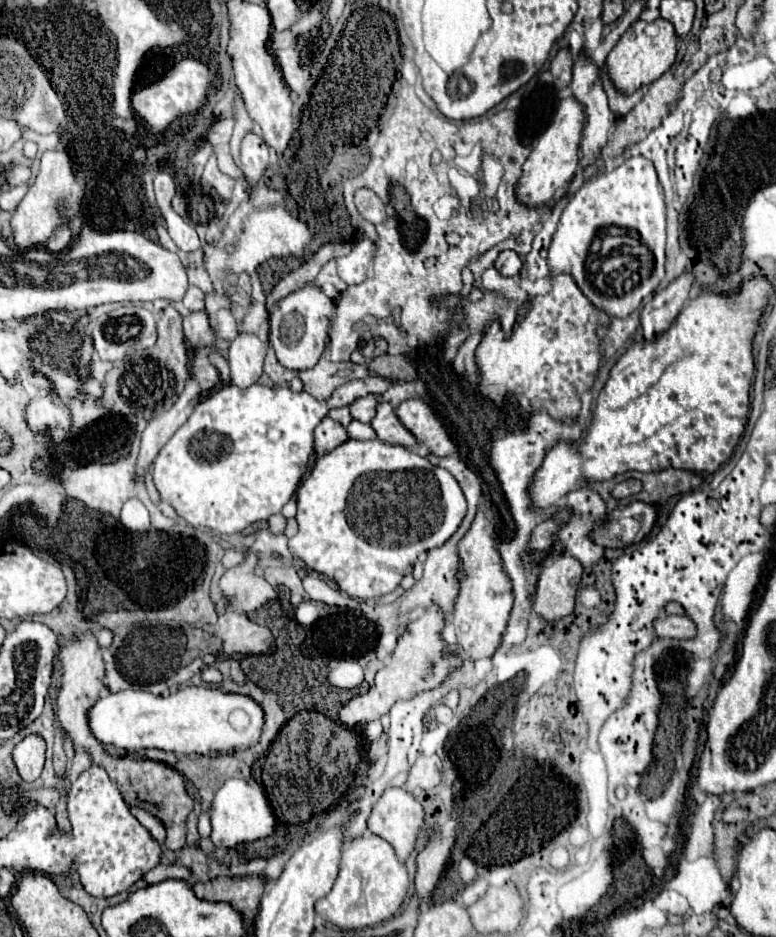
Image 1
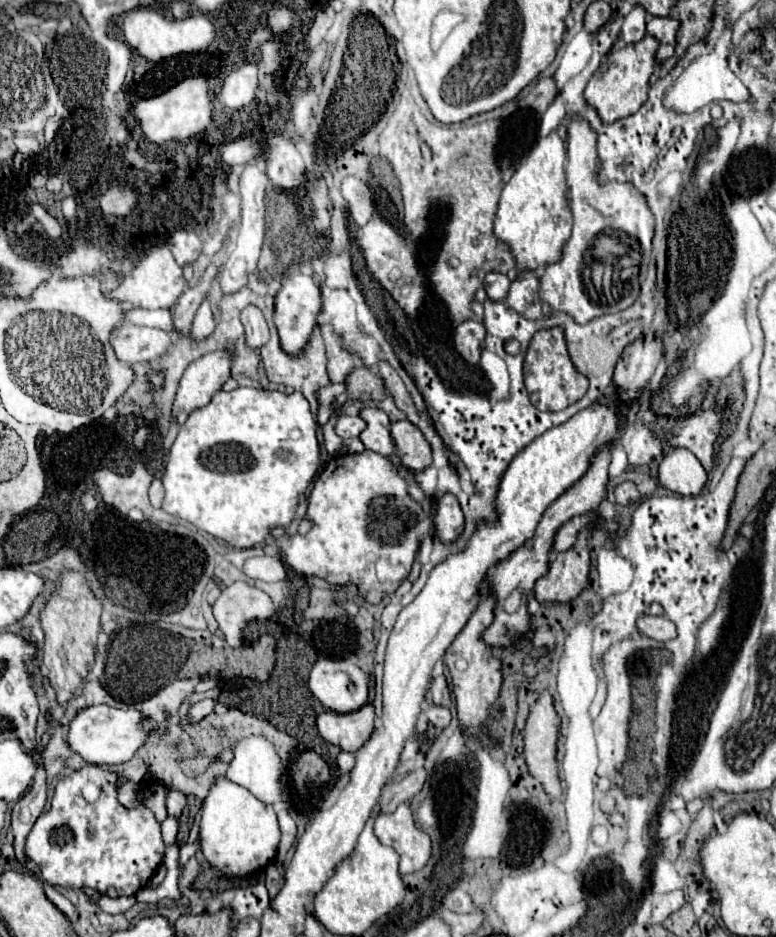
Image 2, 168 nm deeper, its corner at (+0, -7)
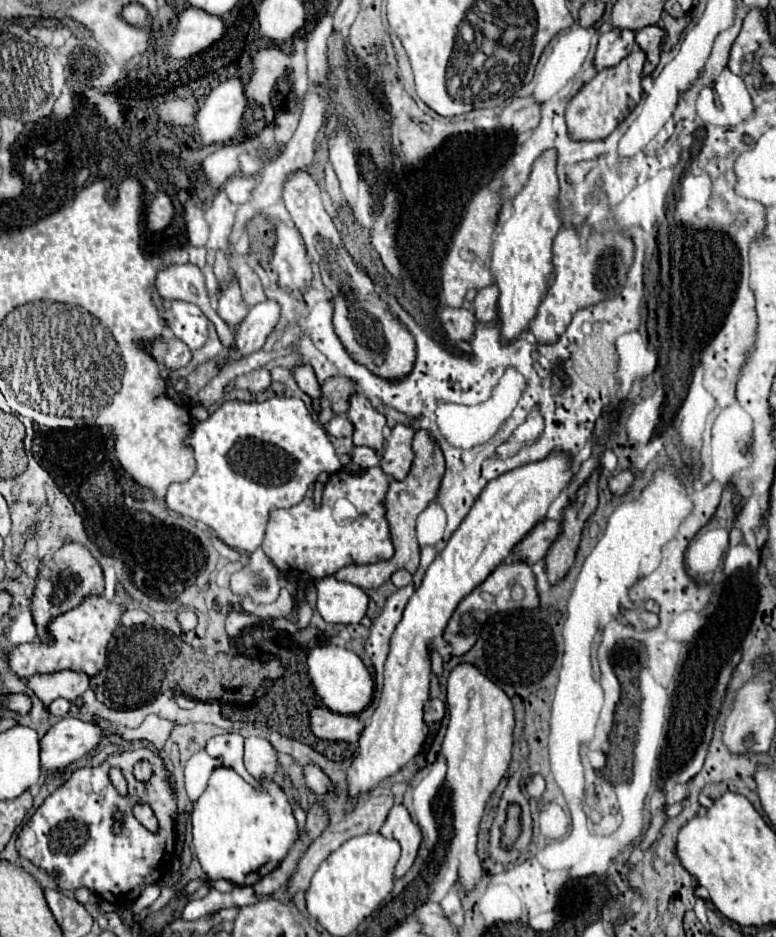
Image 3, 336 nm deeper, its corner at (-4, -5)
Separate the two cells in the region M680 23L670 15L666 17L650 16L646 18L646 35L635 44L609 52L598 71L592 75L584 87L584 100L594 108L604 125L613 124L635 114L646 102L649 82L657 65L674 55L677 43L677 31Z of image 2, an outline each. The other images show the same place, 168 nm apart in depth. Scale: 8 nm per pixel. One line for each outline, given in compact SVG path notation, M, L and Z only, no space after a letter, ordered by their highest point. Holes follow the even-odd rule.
M647 15L646 35L653 36L659 42L656 50L656 61L659 63L674 55L679 26L678 20L671 18L670 15L666 17Z
M644 35L635 44L627 44L624 48L609 52L598 71L592 75L587 86L584 87L584 100L594 108L604 125L613 124L635 114L646 102L649 82L654 69L659 64L656 61L656 50L659 42L653 36Z

